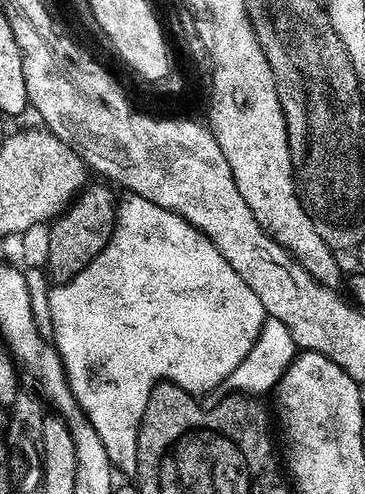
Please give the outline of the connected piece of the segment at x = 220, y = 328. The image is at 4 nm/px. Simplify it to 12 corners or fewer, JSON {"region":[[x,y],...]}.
{"region":[[130,196],[49,297],[103,447],[158,386],[213,393],[253,344],[211,239]]}

